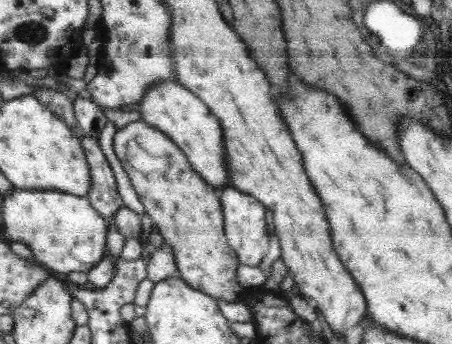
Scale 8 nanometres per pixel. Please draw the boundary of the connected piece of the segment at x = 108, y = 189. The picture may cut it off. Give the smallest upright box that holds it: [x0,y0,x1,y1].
[80,135,124,220]

